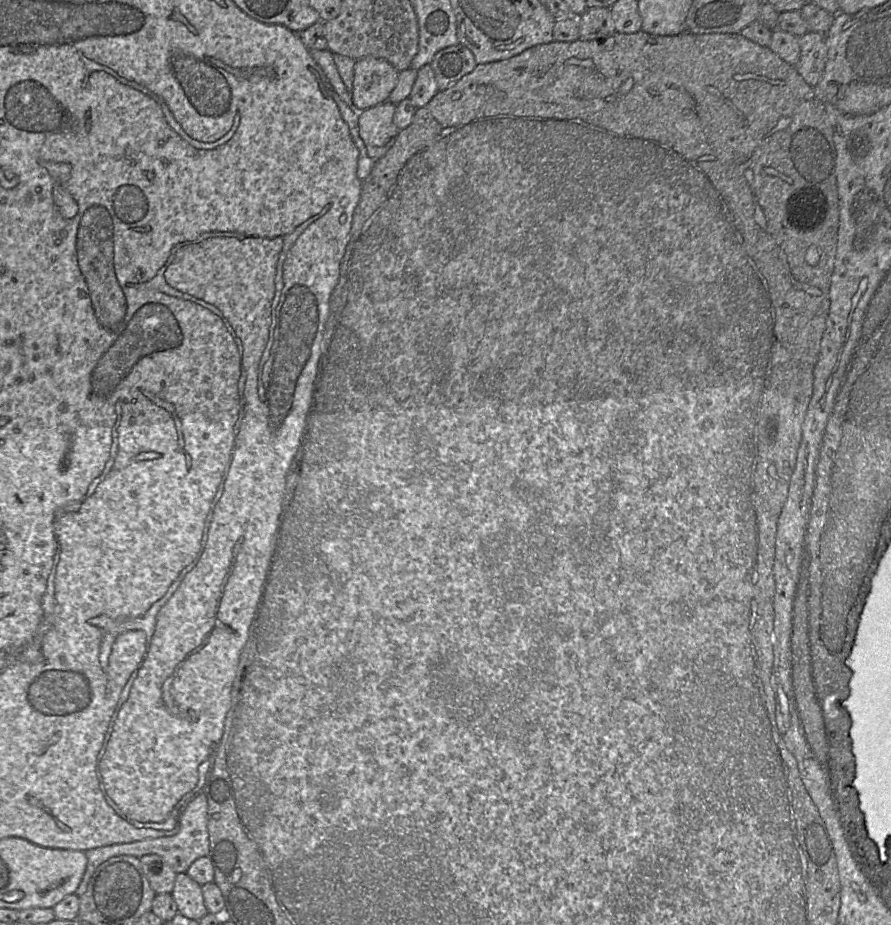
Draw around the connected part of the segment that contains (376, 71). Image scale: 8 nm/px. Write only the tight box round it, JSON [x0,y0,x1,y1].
[352,59,399,110]

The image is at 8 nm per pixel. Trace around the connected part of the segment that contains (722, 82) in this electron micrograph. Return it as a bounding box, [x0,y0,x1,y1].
[345,30,839,678]

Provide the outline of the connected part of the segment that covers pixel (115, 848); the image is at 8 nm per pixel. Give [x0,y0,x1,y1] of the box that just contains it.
[75,793,209,896]

